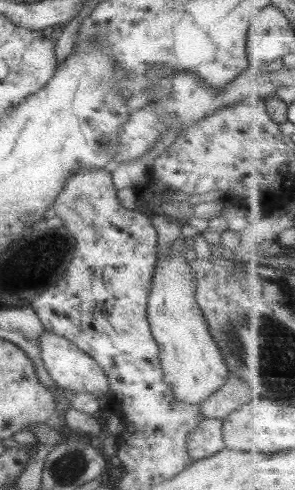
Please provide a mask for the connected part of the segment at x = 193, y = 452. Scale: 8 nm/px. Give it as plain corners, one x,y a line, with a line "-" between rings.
205,418
200,421
198,428
188,434
186,449
188,449
192,461
205,459
205,457
225,449
223,420

